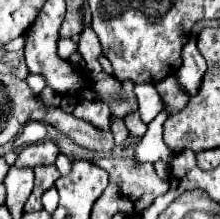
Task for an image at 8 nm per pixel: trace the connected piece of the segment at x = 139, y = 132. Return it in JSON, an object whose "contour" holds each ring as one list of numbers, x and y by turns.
{"contour":[[139,112,131,114,127,120,125,120,127,128,129,128,129,134,135,136,135,138,143,138,145,132,147,132,147,124,143,124,143,120,139,118]]}

